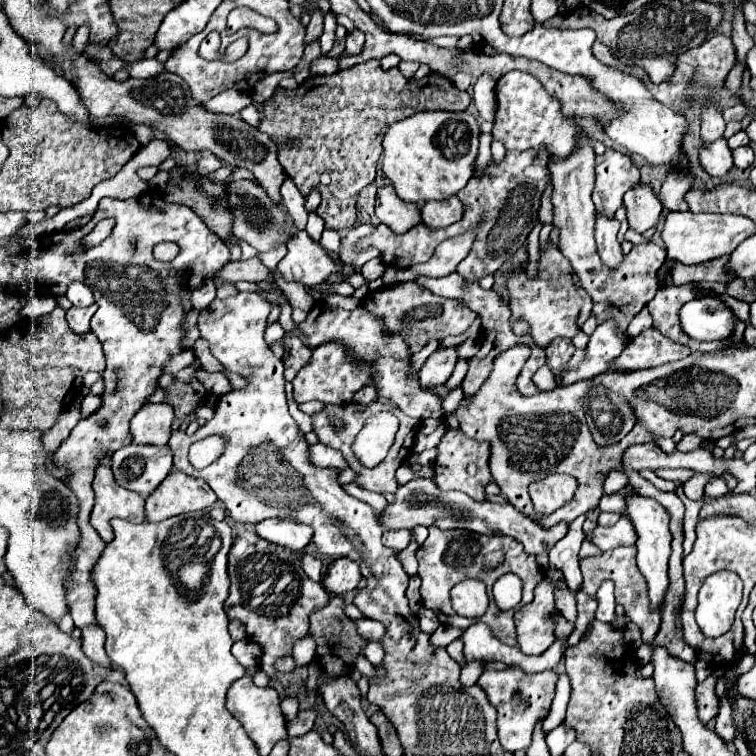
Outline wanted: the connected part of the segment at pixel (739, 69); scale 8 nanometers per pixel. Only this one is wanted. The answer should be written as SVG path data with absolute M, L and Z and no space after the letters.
M736 59L735 65L726 79L726 87L732 92L738 92L742 84L743 65Z

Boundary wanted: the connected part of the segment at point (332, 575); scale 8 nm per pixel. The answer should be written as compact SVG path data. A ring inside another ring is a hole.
M340 557L340 559L332 561L328 573L322 579L322 585L328 593L342 595L342 593L356 589L360 579L362 579L362 575L360 575L358 563L348 557Z

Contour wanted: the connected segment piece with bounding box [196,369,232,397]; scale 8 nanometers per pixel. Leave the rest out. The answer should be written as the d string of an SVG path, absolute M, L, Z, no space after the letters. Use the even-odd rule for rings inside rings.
M202 369L202 371L196 371L196 377L204 383L206 391L212 393L212 395L216 395L216 397L224 395L226 391L232 391L232 385L228 383L228 379L226 379L224 373L208 373L208 371Z

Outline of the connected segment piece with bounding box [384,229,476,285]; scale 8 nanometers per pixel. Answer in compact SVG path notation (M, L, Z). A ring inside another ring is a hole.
M470 229L470 231L462 233L462 235L456 235L452 239L446 239L436 247L436 253L432 255L432 259L422 263L422 265L408 267L406 271L388 267L386 275L384 275L384 281L388 285L392 285L396 281L414 281L414 279L418 279L422 275L424 277L446 277L446 275L454 273L458 263L470 253L470 247L472 247L474 239L476 239L474 229Z

